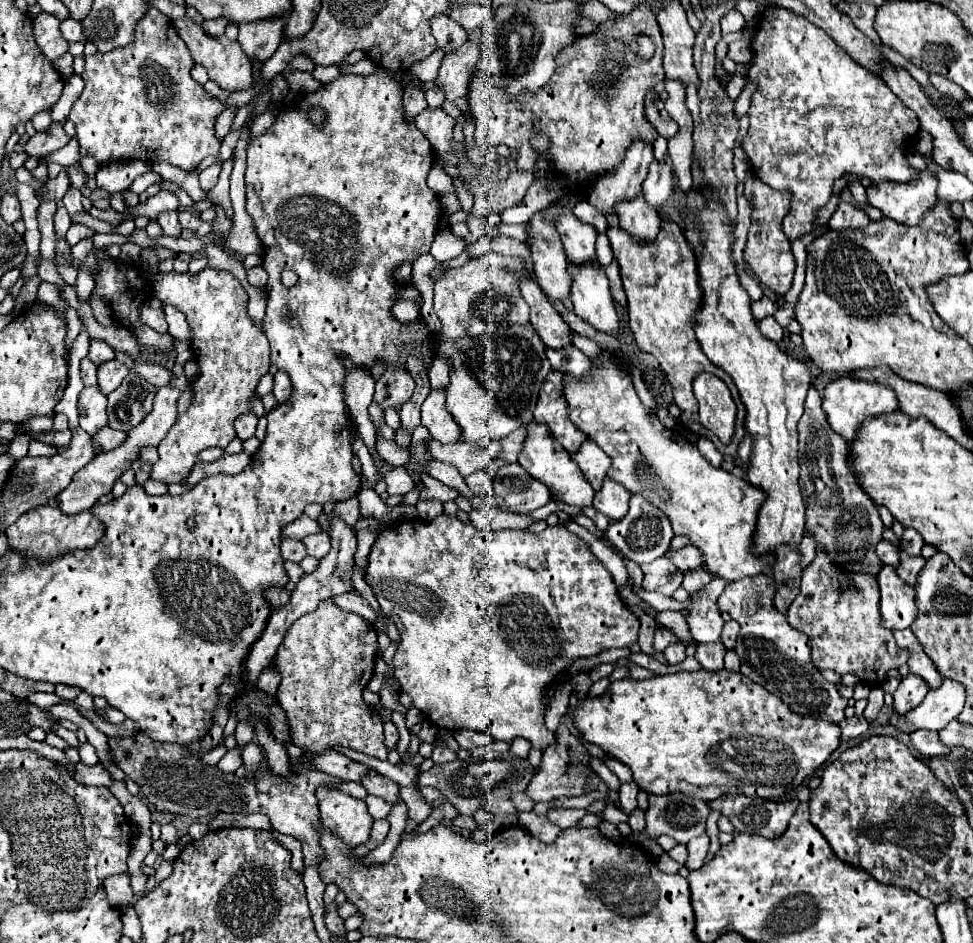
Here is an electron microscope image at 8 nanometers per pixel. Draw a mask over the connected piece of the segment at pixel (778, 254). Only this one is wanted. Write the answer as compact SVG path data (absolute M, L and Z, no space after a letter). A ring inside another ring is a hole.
M749 175L745 179L745 197L755 205L755 209L753 209L753 225L749 231L749 239L747 239L747 247L743 251L743 257L749 265L749 269L753 271L753 275L765 287L769 287L777 295L787 293L791 289L793 273L795 273L791 243L781 231L781 221L789 213L789 195L775 191L771 187L765 187L765 183L761 183L761 179Z

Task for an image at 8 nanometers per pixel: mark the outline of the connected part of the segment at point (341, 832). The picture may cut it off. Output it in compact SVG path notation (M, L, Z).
M317 787L317 805L321 823L339 835L349 847L359 847L369 841L373 817L365 803L335 787Z

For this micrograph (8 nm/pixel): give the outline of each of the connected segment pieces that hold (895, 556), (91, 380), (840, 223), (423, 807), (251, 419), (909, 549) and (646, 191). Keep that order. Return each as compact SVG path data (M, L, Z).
M883 541L877 545L877 555L881 555L881 561L885 565L891 565L891 567L897 567L897 563L901 563L899 559L899 547Z
M87 357L81 361L81 379L87 387L97 385L97 365Z
M839 203L829 219L831 229L863 229L867 223L869 217L849 203Z
M413 787L413 803L409 803L409 819L421 823L429 817L429 813L431 813L431 805L425 803L423 795L419 793L419 787Z
M245 413L235 419L235 431L241 441L255 437L255 429L257 429L257 415L255 413Z
M905 529L903 537L901 537L901 549L907 553L907 555L921 555L921 549L923 549L925 541L921 539L921 535L913 529Z
M657 159L649 165L649 175L643 183L643 195L653 207L665 205L673 191L673 171L669 163L659 163Z

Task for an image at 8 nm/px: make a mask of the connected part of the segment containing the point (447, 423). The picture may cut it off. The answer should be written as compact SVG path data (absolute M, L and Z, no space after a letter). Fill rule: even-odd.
M431 391L421 405L421 425L427 427L431 439L439 443L455 443L461 439L461 429L457 427L453 415L445 409L445 391Z

